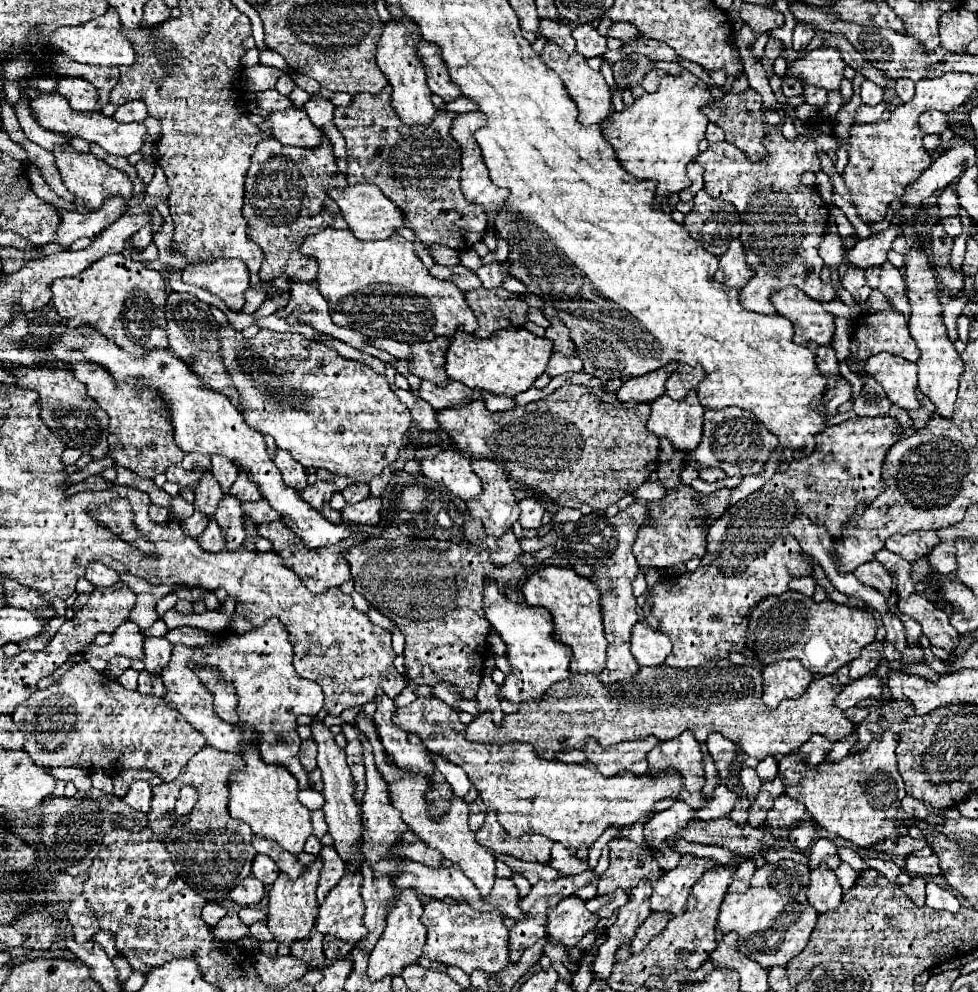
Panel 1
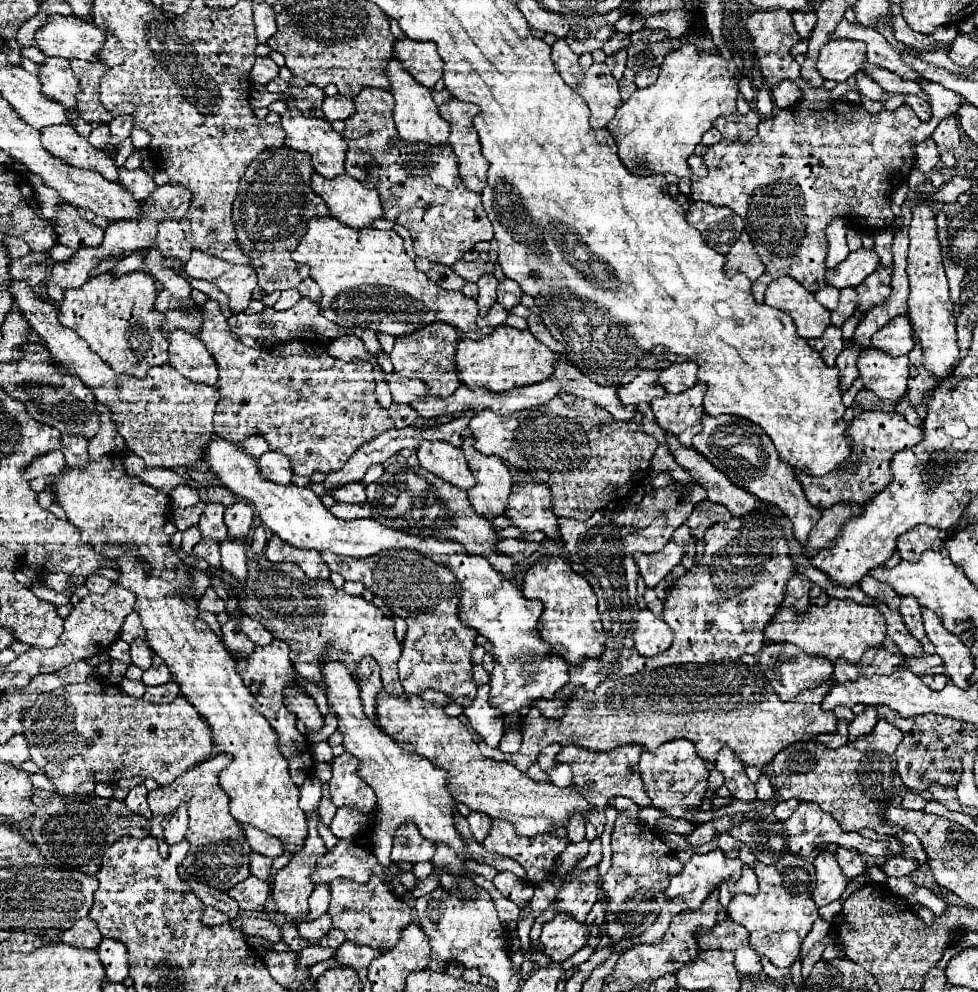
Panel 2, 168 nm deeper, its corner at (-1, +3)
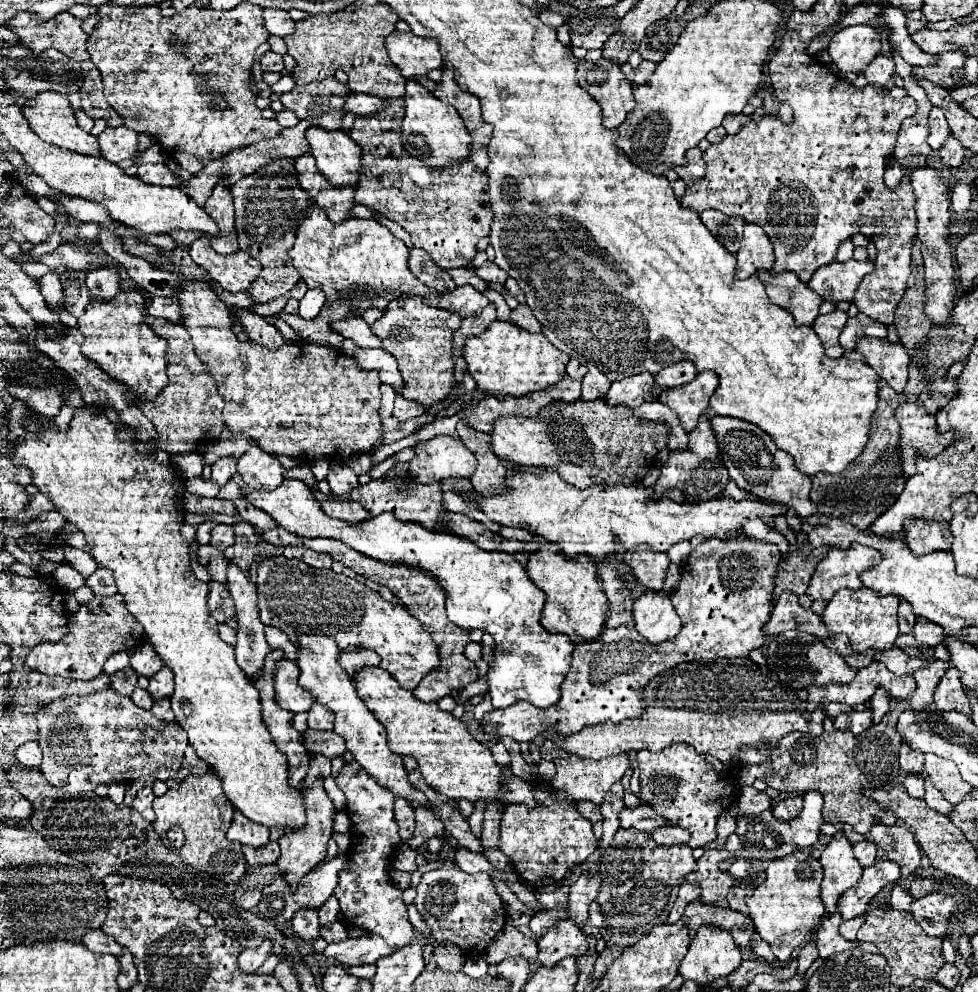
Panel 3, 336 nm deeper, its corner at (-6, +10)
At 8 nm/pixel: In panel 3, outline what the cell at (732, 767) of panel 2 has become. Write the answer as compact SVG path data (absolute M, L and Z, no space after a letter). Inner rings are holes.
M742 786L738 796L740 814L744 816L756 816L770 806L770 796L766 792L758 792L754 786Z

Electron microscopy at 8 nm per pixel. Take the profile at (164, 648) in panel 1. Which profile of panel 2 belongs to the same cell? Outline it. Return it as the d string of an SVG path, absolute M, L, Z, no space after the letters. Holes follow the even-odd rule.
M153 655L153 665L149 671L143 673L143 683L147 687L155 687L155 685L163 685L167 681L171 681L171 673L167 671L167 665L163 663L163 659Z

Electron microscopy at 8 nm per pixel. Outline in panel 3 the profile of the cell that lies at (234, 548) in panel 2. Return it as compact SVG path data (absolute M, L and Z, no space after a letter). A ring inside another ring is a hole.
M234 560L228 562L228 588L230 588L230 594L234 598L236 622L238 622L238 628L236 628L236 662L250 678L254 678L262 670L264 656L270 652L270 646L264 638L264 624L260 620L260 610L256 604L256 586L250 580L250 576L242 568L238 568L238 564Z

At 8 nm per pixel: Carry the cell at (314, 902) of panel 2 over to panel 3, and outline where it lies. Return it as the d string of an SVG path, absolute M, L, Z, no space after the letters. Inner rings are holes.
M304 908L300 912L296 912L296 916L292 918L292 930L306 938L308 942L312 942L314 938L320 936L320 922L318 922L318 910L316 908Z

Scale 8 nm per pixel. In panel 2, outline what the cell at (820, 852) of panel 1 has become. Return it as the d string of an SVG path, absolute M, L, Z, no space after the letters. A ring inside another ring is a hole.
M839 847L837 853L835 853L835 857L837 857L843 873L845 873L849 879L861 875L861 873L865 871L865 867L867 867L867 865L865 865L865 859L863 859L863 857L859 855L859 851L855 851L855 849L849 851L849 849Z

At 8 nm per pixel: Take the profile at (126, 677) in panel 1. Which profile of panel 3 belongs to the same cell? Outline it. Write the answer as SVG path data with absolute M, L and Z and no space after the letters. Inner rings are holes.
M136 686L136 690L132 692L130 698L136 700L136 704L138 704L140 708L146 708L146 710L150 710L152 704L154 704L152 696L148 696L148 690L144 690L144 688L140 688L140 686Z

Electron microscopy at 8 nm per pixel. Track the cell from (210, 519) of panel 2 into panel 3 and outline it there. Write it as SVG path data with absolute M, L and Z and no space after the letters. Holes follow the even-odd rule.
M216 524L214 530L212 530L210 544L214 544L220 550L232 546L234 544L234 530L232 530L232 526L228 526L228 524Z

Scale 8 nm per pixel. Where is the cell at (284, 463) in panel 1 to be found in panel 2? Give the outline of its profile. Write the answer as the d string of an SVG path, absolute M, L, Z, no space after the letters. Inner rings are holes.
M267 451L263 457L255 459L255 463L265 479L273 483L281 483L281 485L291 483L291 475L293 475L291 465L287 463L287 457L279 455L277 451Z

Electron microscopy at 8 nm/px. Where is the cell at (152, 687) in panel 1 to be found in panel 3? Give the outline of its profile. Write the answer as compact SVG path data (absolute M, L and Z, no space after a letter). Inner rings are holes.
M170 698L168 700L156 700L154 706L152 706L152 712L160 720L166 720L166 722L172 722L174 720L174 712L172 712L172 706L170 706Z

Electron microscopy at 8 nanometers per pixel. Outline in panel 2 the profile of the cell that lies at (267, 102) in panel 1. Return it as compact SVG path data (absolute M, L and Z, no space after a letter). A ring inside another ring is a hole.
M307 85L303 88L289 86L283 96L288 109L297 108L306 117L324 117L322 104L327 95L323 89L315 85Z

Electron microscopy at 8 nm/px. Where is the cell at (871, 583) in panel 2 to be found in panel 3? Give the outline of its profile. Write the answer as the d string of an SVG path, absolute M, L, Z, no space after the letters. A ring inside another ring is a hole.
M900 598L900 608L898 608L898 620L900 620L900 632L902 632L902 634L910 632L912 624L916 622L916 616L914 616L914 612L912 612L912 606L910 606L910 602L906 602L904 598Z

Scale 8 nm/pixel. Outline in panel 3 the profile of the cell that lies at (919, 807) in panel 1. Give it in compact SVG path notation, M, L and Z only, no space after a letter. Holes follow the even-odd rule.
M908 774L904 788L912 798L924 798L924 778L920 774Z

